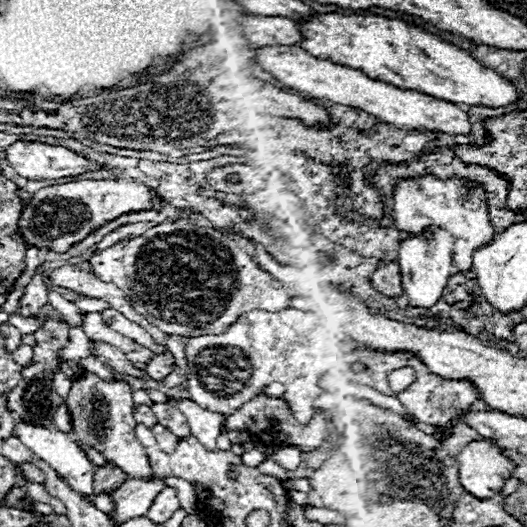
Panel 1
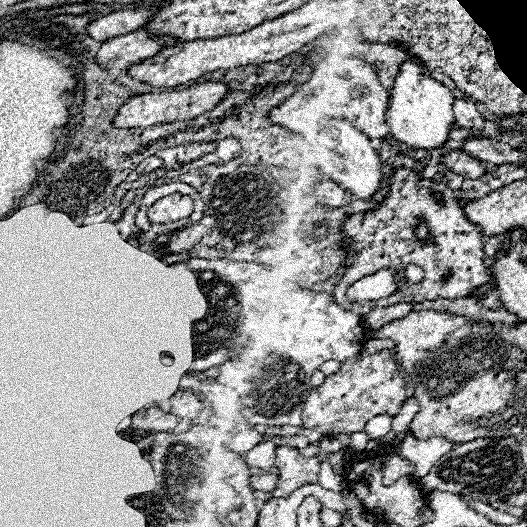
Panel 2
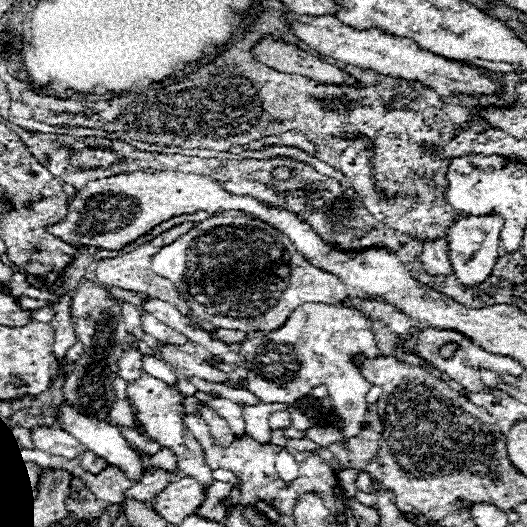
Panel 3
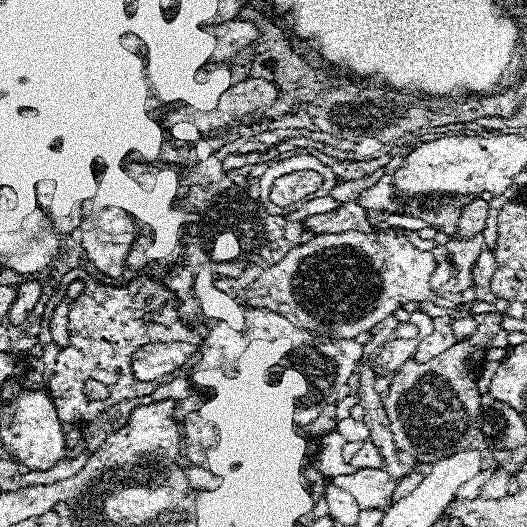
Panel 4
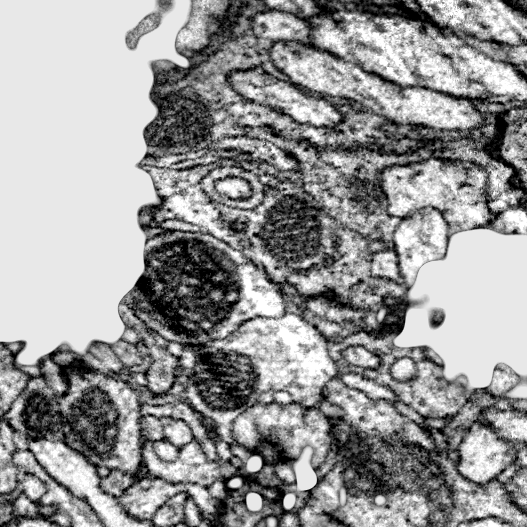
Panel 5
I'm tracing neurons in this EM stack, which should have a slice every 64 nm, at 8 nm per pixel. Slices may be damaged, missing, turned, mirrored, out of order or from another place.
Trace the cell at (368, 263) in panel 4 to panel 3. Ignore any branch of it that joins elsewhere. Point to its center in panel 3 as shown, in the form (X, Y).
(231, 269)

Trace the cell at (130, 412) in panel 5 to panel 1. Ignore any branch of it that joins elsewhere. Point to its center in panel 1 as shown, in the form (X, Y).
(102, 413)

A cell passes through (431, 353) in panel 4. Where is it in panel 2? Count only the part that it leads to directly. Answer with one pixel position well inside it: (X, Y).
(156, 420)

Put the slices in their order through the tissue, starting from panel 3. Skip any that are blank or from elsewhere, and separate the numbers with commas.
3, 1, 5, 2, 4

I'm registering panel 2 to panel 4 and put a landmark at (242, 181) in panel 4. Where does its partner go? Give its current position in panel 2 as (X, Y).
(208, 174)

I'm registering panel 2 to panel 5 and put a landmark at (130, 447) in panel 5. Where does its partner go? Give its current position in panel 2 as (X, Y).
(231, 495)

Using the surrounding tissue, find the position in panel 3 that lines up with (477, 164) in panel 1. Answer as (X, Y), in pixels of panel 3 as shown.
(523, 135)

